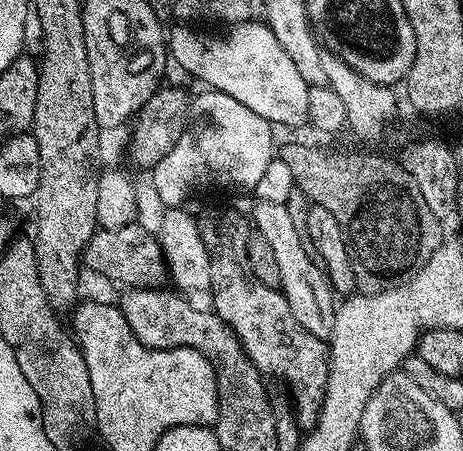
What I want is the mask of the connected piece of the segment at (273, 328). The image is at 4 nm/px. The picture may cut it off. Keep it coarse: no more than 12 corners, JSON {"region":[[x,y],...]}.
{"region":[[197,214],[213,312],[262,375],[318,424],[328,345],[249,262],[248,221]]}

